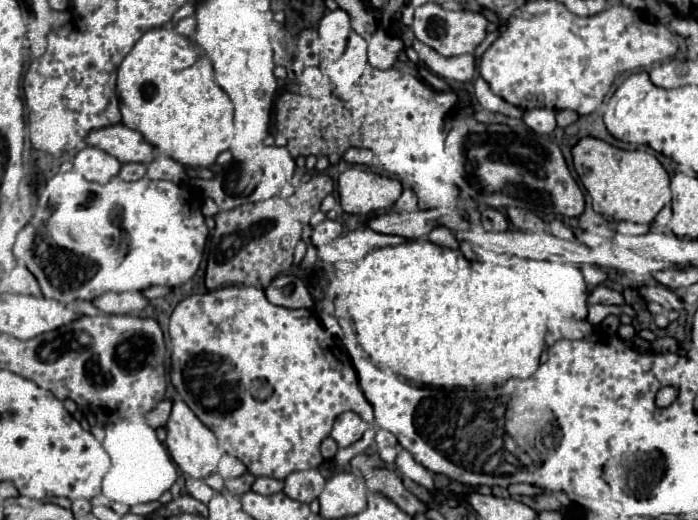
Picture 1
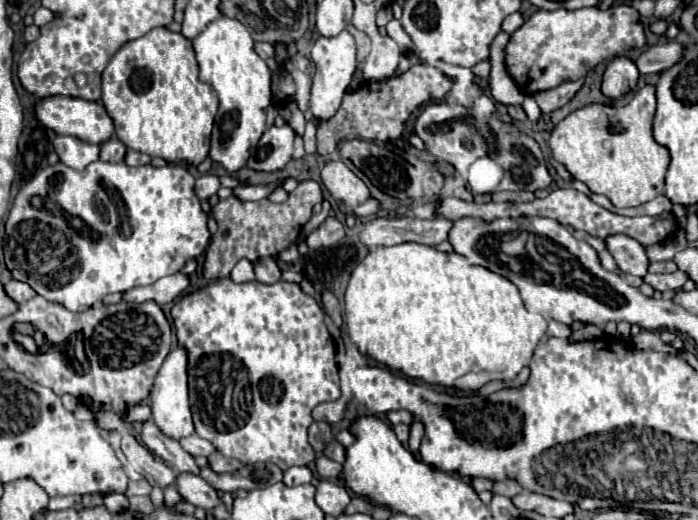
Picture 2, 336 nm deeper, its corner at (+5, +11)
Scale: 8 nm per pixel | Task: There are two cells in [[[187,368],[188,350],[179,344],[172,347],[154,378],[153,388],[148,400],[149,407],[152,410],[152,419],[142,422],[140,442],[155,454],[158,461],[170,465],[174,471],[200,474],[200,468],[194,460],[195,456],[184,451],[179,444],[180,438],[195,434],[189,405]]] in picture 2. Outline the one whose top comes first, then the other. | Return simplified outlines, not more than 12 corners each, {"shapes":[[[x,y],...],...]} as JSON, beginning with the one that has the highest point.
{"shapes":[[[172,347],[148,404],[160,431],[195,434],[188,350]],[[153,419],[140,442],[178,473],[200,474],[195,456],[164,435]]]}

